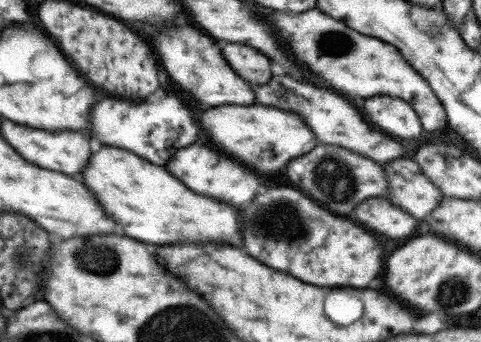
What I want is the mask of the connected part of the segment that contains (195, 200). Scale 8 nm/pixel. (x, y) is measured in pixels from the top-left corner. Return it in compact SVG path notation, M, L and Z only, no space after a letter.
M101 147L97 153L91 153L85 171L81 171L81 179L83 179L83 185L91 193L95 191L97 203L119 225L121 233L131 237L131 239L153 243L153 245L189 243L189 241L205 243L211 239L219 241L219 243L229 243L233 235L235 237L239 235L239 217L237 217L235 209L231 209L229 205L217 203L209 197L201 197L201 195L191 193L185 185L181 185L177 179L173 179L163 167L155 167L155 165L139 159L137 155L129 153L129 151Z

